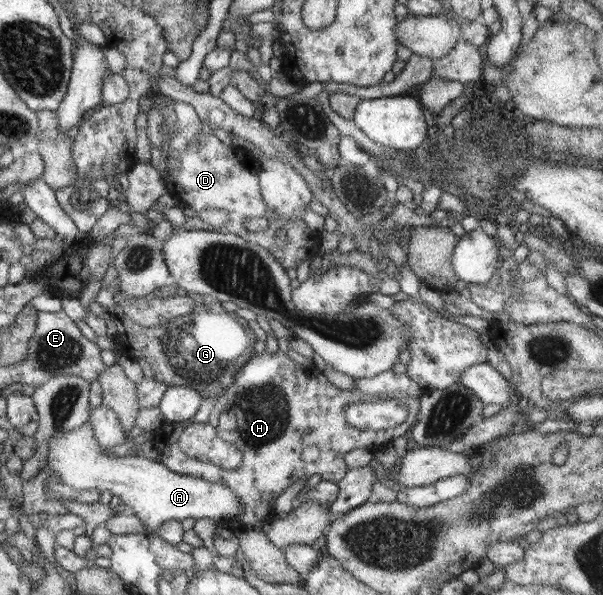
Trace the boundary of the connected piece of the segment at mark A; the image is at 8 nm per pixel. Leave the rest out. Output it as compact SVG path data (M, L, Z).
M87 421L74 431L61 431L50 438L47 455L47 467L52 474L56 475L67 486L73 489L74 493L81 490L98 488L101 492L109 490L113 496L119 496L122 504L126 504L133 515L137 515L149 529L155 531L158 526L169 520L182 521L185 518L214 518L217 523L228 522L228 518L236 518L242 511L242 504L238 501L235 493L222 482L207 482L199 477L185 476L175 473L166 468L162 463L155 462L142 455L136 456L127 452L118 451L115 456L108 456L103 453L102 446L95 438L92 424Z

